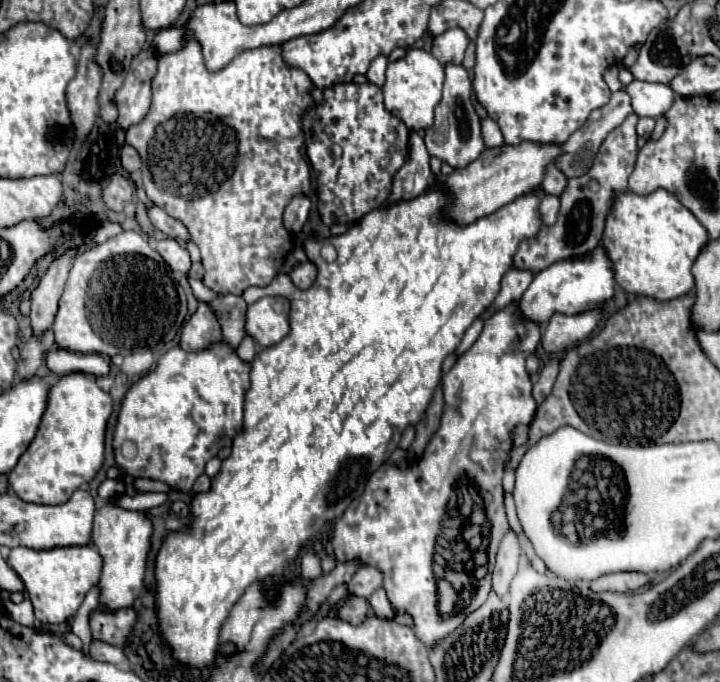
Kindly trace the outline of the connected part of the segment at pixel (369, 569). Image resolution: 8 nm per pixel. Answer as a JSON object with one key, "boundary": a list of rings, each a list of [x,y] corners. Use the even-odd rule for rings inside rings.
{"boundary":[[[364,566],[360,568],[352,580],[350,580],[350,592],[354,596],[362,596],[362,598],[370,598],[370,594],[374,590],[378,590],[384,582],[384,574],[382,570],[374,568],[374,566]]]}

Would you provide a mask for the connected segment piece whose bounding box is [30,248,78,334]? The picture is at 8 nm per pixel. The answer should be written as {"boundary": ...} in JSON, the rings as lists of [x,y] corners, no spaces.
{"boundary":[[[68,248],[64,254],[54,258],[46,274],[40,278],[38,286],[32,290],[30,320],[32,320],[34,334],[40,334],[52,326],[58,310],[58,300],[62,296],[62,290],[68,280],[68,272],[76,254],[78,254],[78,248]]]}

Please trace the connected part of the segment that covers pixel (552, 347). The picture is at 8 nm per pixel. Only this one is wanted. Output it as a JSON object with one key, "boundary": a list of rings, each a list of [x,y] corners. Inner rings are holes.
{"boundary":[[[588,310],[576,316],[554,314],[544,328],[542,348],[548,354],[564,352],[576,342],[586,340],[592,334],[592,330],[598,326],[598,320],[600,320],[600,310]]]}

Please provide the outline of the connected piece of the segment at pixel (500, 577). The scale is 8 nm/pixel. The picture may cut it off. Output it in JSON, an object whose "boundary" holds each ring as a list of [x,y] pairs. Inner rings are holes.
{"boundary":[[[508,530],[504,540],[500,542],[496,568],[492,576],[492,590],[496,590],[496,594],[504,596],[508,592],[508,586],[518,572],[518,564],[520,564],[520,542],[518,542],[516,532]]]}

